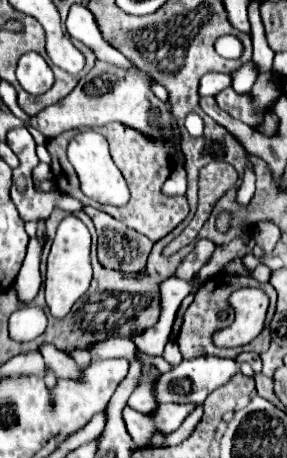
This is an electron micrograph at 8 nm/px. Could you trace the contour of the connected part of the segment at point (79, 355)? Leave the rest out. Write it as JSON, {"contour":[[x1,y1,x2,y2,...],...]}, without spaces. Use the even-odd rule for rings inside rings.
{"contour":[[76,348,76,350,72,350,72,352,68,352,68,356,80,366,80,368,84,368,90,360,92,360,92,354,88,352,88,350,82,350,82,348]]}

